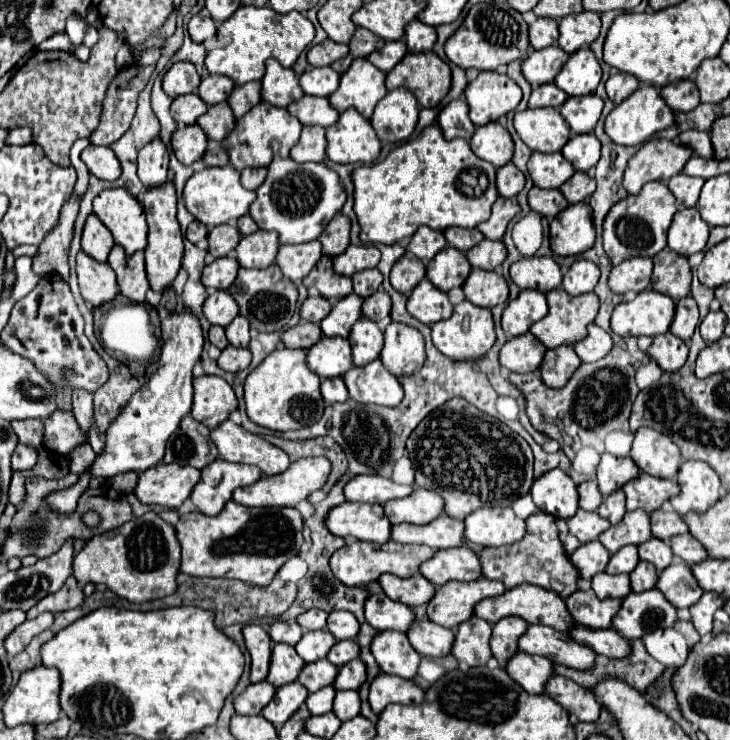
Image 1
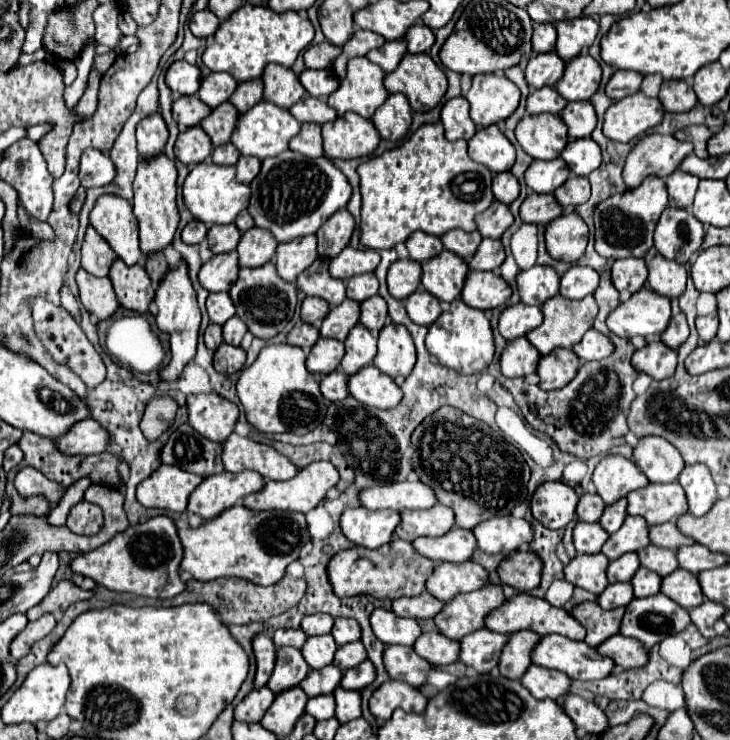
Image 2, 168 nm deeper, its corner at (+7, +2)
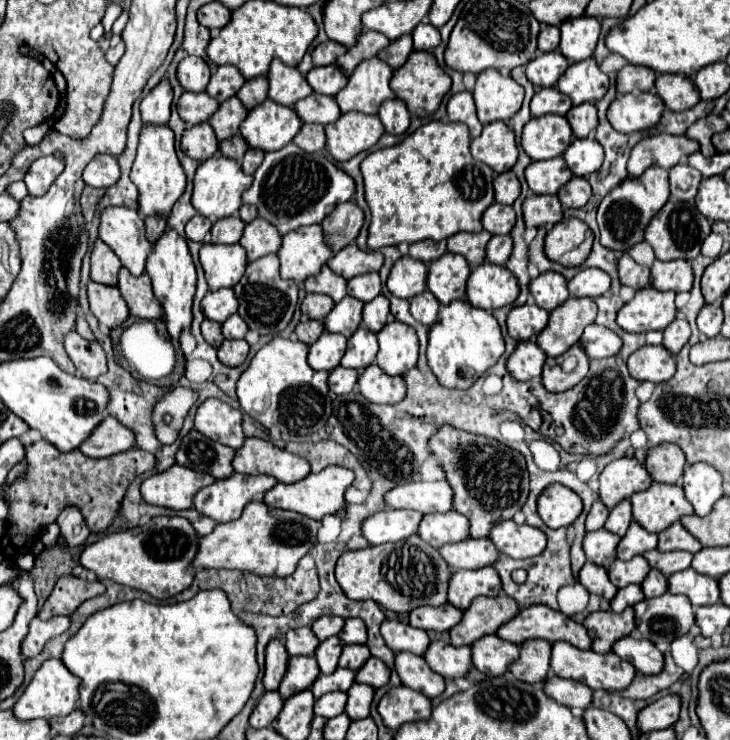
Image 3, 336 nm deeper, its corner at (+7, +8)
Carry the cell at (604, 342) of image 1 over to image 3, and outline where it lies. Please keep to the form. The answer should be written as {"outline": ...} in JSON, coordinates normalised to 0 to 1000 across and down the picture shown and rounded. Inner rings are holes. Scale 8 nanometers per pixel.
{"outline":[[[808,438],[795,457],[795,468],[803,473],[805,484],[833,484],[849,476],[852,459],[844,449],[819,438]]]}

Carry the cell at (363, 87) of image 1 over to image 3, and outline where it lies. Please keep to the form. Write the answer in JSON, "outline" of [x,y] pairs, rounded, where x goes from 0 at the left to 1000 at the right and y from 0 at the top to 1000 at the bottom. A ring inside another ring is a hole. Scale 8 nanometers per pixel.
{"outline":[[[521,78],[496,81],[477,116],[460,130],[468,154],[485,149],[499,154],[518,154],[518,146],[526,135],[542,132],[534,119],[537,100],[540,95]]]}

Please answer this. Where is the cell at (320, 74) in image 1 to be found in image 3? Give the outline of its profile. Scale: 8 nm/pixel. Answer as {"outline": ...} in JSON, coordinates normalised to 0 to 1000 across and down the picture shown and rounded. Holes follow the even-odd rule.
{"outline":[[[460,86],[427,92],[422,97],[419,108],[433,127],[449,127],[449,130],[460,130],[477,114],[477,105],[466,97],[466,92]]]}

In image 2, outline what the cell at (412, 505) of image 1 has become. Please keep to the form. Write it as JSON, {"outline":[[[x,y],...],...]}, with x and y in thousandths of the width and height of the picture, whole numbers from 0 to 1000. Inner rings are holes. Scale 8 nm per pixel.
{"outline":[[[595,681],[586,689],[548,689],[548,711],[542,722],[564,732],[573,724],[603,724],[622,711],[622,695],[608,681]]]}

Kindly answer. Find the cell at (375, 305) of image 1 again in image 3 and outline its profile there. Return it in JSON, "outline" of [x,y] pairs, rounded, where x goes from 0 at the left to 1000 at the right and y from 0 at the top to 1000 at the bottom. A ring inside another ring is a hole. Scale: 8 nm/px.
{"outline":[[[518,400],[510,405],[510,411],[499,411],[499,438],[510,449],[521,449],[523,441],[532,435],[534,424],[534,408],[529,400]]]}

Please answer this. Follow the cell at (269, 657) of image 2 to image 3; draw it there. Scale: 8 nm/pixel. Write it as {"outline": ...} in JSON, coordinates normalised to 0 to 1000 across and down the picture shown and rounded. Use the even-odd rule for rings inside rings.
{"outline":[[[375,865],[364,876],[364,908],[362,908],[364,932],[381,932],[392,911],[392,903],[395,903],[395,881],[384,865]]]}

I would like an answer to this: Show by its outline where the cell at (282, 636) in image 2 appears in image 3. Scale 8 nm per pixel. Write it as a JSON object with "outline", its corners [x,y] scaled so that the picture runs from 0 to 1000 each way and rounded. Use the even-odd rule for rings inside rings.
{"outline":[[[405,849],[392,857],[392,878],[397,886],[430,886],[436,862],[425,854],[425,849]]]}

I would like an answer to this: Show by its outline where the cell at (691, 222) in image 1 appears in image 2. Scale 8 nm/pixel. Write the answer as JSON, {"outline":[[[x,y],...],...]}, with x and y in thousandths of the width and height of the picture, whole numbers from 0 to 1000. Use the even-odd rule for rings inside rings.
{"outline":[[[912,281],[901,297],[896,332],[910,349],[940,357],[959,338],[964,322],[962,300],[937,281]]]}

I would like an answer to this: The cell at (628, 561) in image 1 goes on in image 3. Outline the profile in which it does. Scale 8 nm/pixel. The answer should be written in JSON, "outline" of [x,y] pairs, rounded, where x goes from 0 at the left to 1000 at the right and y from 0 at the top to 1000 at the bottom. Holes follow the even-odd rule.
{"outline":[[[871,751],[871,754],[860,757],[860,759],[844,757],[844,759],[833,768],[833,778],[836,778],[836,784],[838,784],[841,792],[855,795],[855,792],[860,792],[860,789],[879,789],[890,770],[893,770],[893,768],[890,768],[890,762],[882,757],[882,751]]]}

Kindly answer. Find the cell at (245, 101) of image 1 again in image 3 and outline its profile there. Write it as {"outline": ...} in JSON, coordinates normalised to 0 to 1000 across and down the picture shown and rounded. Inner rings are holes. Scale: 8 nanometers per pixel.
{"outline":[[[364,103],[337,108],[337,114],[329,119],[329,124],[323,130],[332,135],[332,141],[340,149],[351,146],[353,141],[359,141],[367,132],[367,108],[364,108]]]}

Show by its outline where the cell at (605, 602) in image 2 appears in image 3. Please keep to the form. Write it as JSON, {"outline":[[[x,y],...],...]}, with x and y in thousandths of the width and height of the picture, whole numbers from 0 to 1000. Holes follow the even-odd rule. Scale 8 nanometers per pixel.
{"outline":[[[866,789],[866,792],[860,792],[860,795],[847,797],[847,803],[844,803],[844,808],[836,814],[836,819],[838,819],[838,827],[849,830],[849,827],[855,827],[855,822],[871,819],[877,811],[882,811],[882,800],[879,800],[877,792],[868,792],[868,789]]]}

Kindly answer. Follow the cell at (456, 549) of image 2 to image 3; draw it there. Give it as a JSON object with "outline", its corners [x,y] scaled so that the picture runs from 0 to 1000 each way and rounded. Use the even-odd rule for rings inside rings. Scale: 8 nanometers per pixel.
{"outline":[[[641,727],[636,735],[611,735],[603,746],[622,770],[658,770],[682,759],[682,743],[674,730]]]}

